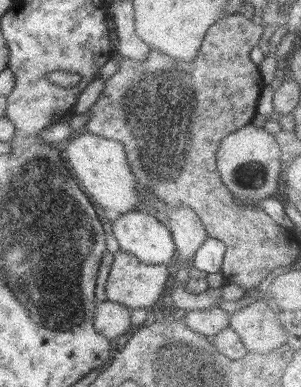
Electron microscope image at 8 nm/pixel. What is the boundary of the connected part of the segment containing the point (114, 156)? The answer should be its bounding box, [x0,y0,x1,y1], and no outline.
[62,131,142,215]

